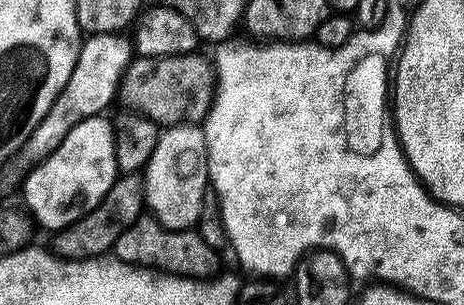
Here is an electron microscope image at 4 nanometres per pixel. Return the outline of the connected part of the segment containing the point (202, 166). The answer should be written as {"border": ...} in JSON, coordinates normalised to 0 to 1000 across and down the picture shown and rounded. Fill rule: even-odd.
{"border":[[[427,407],[356,416],[310,561],[315,669],[321,698],[353,748],[407,754],[431,708],[440,643],[448,630],[453,554],[444,508],[444,430]]]}

